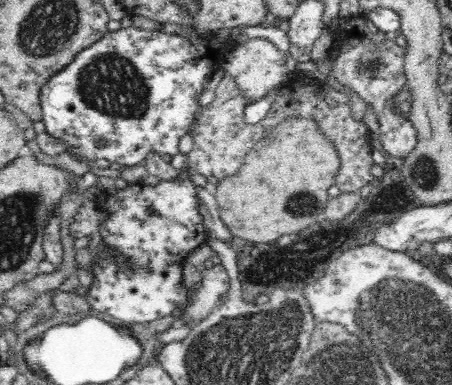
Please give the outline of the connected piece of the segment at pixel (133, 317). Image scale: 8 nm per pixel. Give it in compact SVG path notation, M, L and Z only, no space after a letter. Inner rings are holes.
M186 165L180 168L176 179L164 179L152 189L143 184L128 184L124 191L104 196L100 209L109 217L97 232L99 248L106 244L116 246L120 248L121 256L102 258L102 263L96 267L96 275L85 295L92 309L124 323L146 323L171 316L188 301L188 290L180 284L184 259L209 238L200 214L196 187ZM137 191L144 193L144 201L152 203L148 211L142 205L136 205Z

